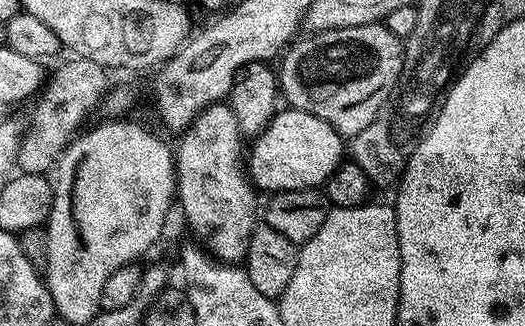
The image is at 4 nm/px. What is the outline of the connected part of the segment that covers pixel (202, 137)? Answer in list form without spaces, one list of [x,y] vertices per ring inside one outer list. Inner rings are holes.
[[[222,102],[208,106],[180,138],[180,146],[176,145],[173,150],[177,202],[178,205],[183,205],[183,214],[187,217],[192,232],[207,248],[246,247],[257,225],[257,190],[245,165],[245,146],[243,150],[241,144],[243,135],[237,128],[237,118],[230,105]]]

